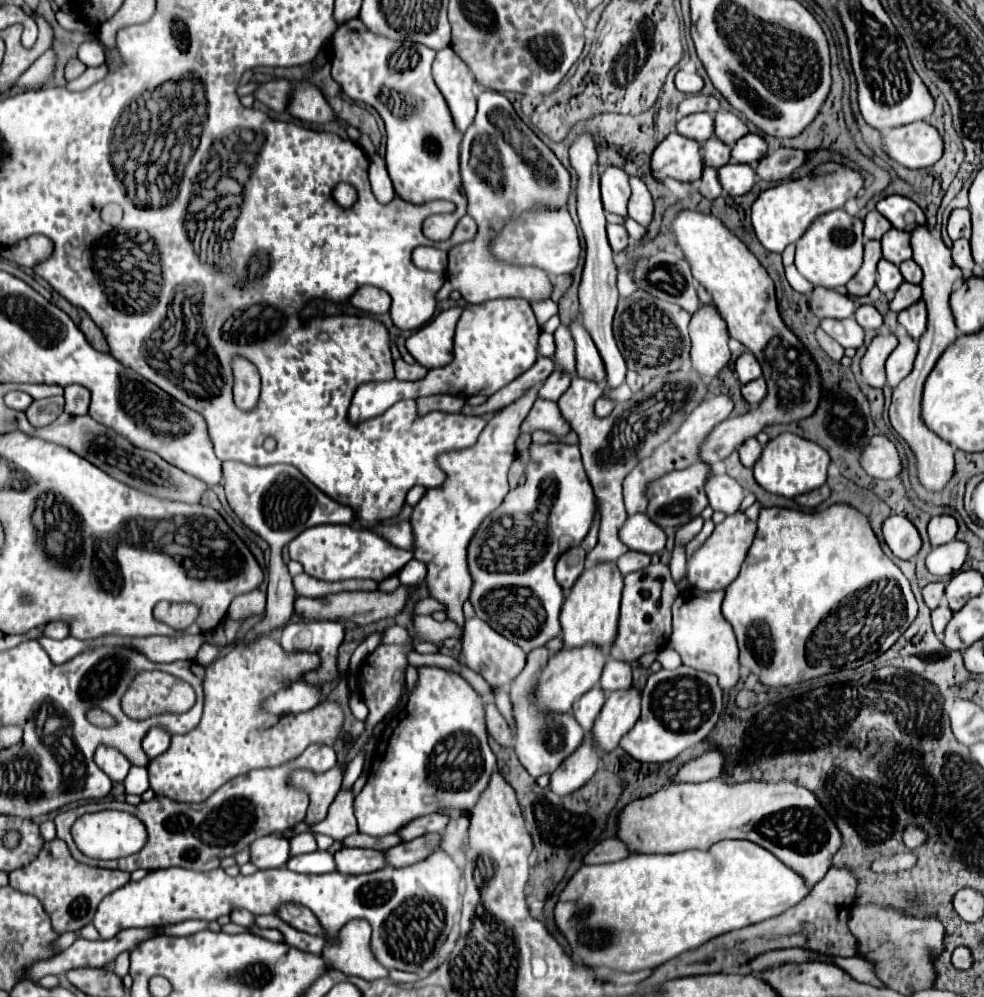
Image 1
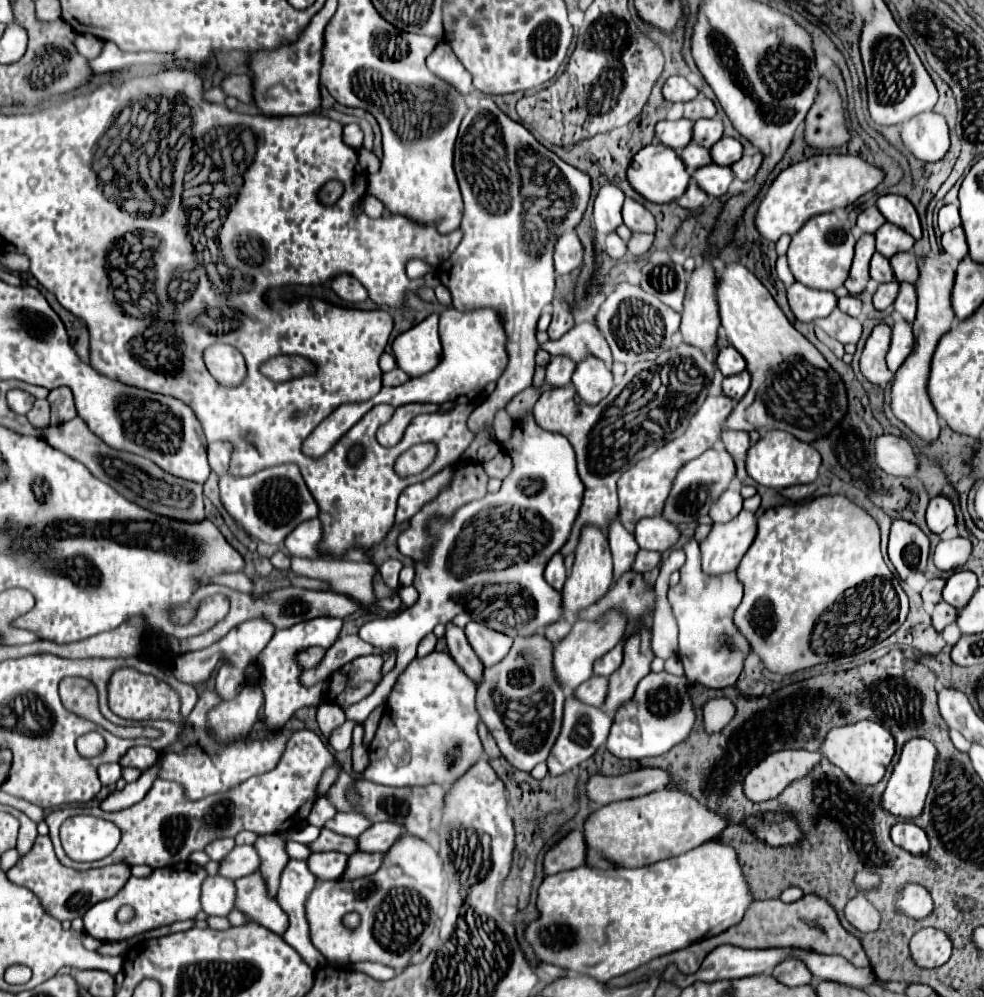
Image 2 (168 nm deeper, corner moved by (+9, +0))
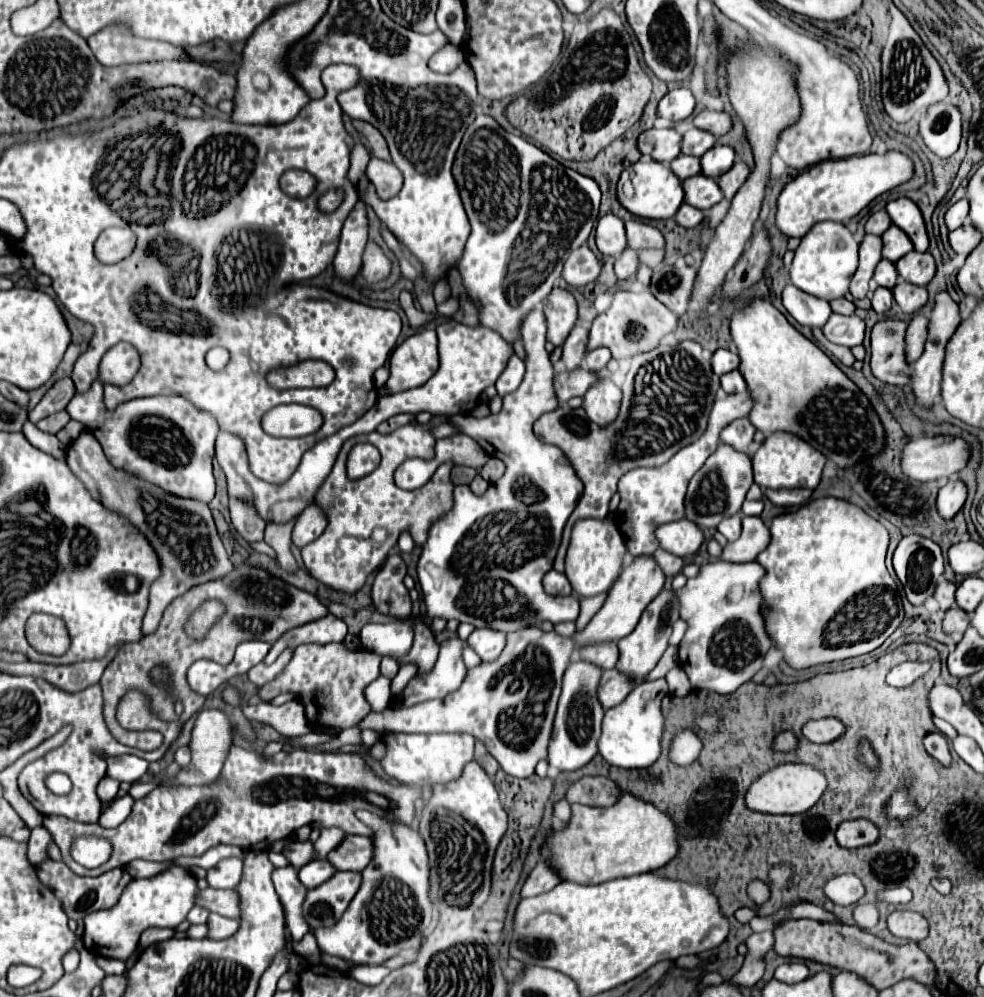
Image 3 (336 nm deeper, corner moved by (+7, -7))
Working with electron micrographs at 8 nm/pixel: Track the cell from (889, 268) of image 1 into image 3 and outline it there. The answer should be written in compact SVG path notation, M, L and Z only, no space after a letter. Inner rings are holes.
M881 260L875 268L875 282L879 286L885 286L885 288L893 288L897 284L897 270L895 270L895 264L889 262L889 260Z

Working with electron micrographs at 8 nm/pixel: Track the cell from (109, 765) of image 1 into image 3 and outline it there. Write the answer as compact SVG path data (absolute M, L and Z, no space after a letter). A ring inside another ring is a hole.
M105 776L97 786L97 794L103 802L111 802L117 796L117 790L119 790L119 782L109 778L109 776Z

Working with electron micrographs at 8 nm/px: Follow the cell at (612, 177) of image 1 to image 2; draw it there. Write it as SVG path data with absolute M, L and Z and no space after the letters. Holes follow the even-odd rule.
M615 185L601 187L595 205L593 205L593 227L597 237L605 237L613 233L621 223L621 207L623 207L623 191Z

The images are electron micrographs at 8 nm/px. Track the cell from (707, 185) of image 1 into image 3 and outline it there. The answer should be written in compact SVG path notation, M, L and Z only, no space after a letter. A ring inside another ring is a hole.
M683 202L681 208L679 208L677 214L675 214L675 220L677 220L681 226L685 226L685 228L695 228L697 224L701 224L703 218L705 218L705 214L703 214L699 208L693 208L693 206L687 204L687 202Z

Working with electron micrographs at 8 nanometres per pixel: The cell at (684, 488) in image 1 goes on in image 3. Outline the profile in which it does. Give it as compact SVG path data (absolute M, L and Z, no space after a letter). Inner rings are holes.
M721 444L689 482L685 498L685 518L695 522L699 528L715 528L723 518L741 512L741 504L751 484L753 472L749 456L733 450L727 444Z

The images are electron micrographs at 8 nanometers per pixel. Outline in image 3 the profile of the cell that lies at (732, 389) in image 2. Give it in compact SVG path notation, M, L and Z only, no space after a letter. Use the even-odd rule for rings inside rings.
M733 370L725 376L721 376L721 388L727 392L727 394L741 394L741 392L747 392L747 384L745 384L745 378L741 376L739 370Z

